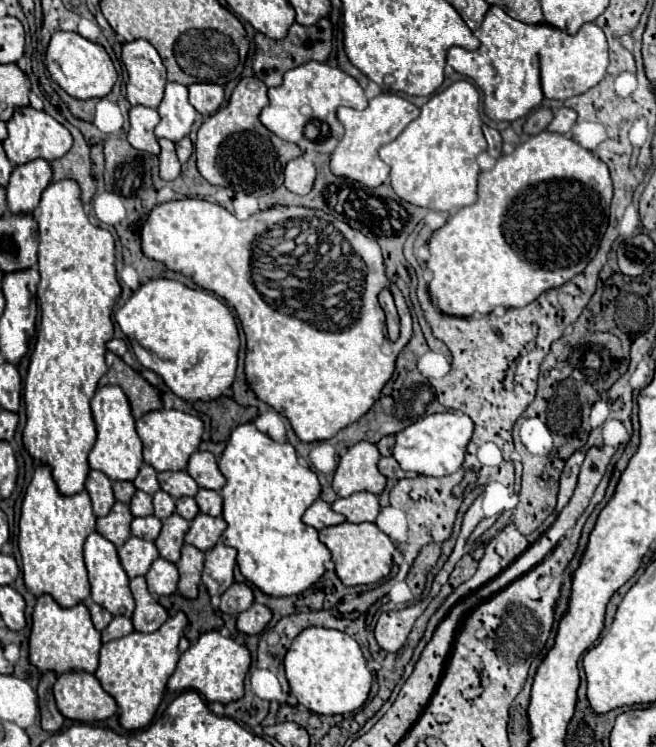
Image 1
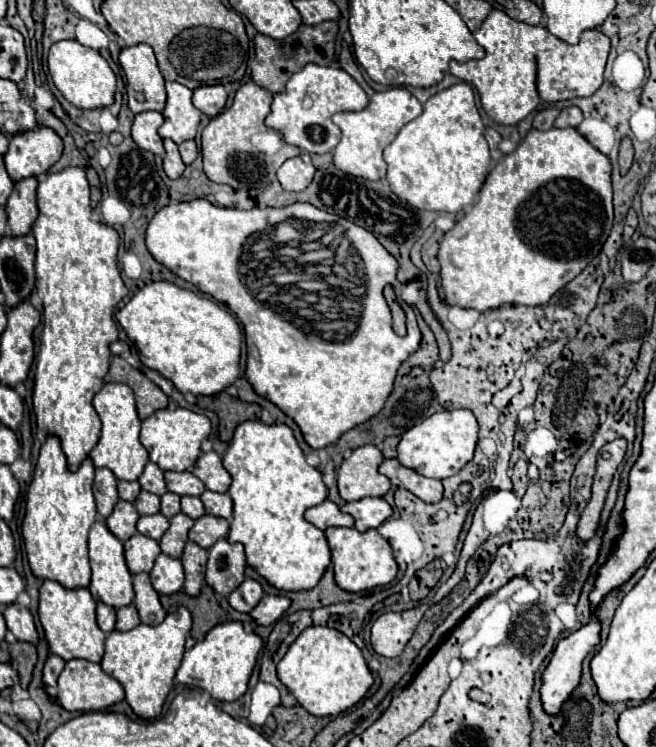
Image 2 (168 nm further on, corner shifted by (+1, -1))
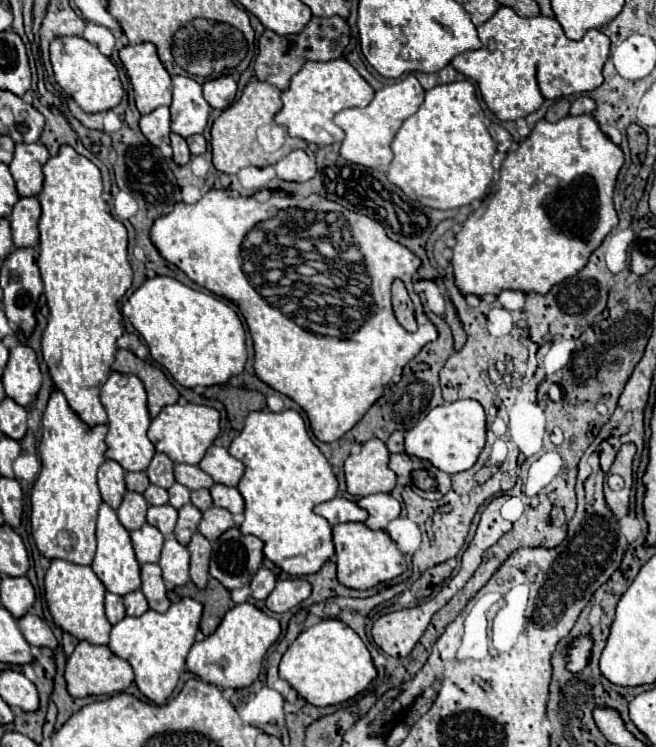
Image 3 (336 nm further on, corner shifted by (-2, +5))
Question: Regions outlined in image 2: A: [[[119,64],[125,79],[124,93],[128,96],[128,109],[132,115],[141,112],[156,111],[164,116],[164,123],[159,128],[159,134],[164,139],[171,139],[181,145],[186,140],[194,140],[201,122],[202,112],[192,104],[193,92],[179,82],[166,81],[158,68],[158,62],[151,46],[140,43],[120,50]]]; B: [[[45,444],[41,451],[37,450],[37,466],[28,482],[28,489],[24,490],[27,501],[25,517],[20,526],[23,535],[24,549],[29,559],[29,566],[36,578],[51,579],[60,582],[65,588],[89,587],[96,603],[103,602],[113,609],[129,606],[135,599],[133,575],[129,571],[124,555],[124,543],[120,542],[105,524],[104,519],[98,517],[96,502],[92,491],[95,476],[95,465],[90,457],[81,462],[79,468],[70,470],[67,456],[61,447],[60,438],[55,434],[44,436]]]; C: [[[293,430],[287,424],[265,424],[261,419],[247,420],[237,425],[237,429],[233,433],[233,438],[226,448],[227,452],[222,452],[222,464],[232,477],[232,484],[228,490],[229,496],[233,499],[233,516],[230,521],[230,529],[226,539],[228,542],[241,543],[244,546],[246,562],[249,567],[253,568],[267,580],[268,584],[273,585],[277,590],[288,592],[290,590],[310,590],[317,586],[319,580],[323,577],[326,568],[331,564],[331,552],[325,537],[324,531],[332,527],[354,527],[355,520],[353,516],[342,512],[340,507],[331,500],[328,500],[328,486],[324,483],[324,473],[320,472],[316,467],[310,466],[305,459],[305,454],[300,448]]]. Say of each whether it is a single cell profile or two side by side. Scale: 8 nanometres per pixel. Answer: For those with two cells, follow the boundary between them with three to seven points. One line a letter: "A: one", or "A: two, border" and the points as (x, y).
A: two, border (166, 81), (166, 99), (162, 112)
B: two, border (98, 517), (87, 532), (87, 553), (91, 568), (88, 586)
C: two, border (327, 500), (324, 499), (316, 505), (312, 505), (303, 515), (323, 531)

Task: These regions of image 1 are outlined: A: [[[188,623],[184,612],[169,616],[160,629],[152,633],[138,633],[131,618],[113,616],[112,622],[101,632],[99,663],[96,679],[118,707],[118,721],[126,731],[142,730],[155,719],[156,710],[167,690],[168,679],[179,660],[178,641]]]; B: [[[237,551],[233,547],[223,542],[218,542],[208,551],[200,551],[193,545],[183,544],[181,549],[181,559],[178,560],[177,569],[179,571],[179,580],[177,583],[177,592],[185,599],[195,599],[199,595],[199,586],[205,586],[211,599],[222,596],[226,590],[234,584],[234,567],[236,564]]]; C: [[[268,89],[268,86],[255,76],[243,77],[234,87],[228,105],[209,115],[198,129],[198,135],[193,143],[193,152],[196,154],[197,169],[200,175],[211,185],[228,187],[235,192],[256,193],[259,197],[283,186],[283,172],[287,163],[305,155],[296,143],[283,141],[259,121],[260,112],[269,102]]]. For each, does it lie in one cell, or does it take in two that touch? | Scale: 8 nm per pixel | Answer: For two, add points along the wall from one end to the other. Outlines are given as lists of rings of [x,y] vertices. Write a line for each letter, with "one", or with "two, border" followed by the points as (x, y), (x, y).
A: two, border (134, 629), (128, 634), (108, 640), (103, 644)
B: two, border (205, 552), (200, 574), (201, 584)
C: one

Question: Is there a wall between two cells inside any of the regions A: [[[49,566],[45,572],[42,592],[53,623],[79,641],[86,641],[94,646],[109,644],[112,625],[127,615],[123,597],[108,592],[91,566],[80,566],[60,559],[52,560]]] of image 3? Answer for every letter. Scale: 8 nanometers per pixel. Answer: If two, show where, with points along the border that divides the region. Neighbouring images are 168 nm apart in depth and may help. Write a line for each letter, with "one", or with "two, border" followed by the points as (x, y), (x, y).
A: two, border (106, 590), (104, 595), (104, 612), (111, 625)

